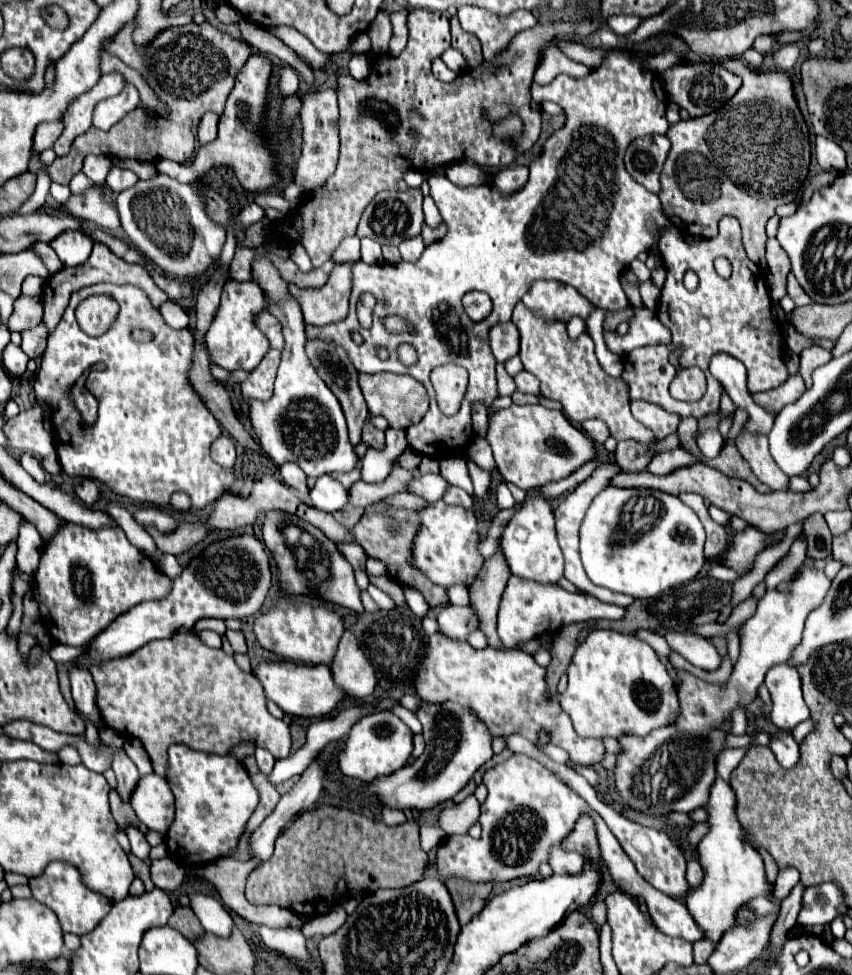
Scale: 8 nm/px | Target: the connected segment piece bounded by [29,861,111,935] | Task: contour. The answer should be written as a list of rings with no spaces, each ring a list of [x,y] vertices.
[[[53,861],[47,865],[47,869],[43,871],[43,875],[35,877],[29,881],[29,887],[33,891],[33,897],[47,905],[49,909],[53,909],[59,917],[59,923],[61,923],[61,929],[65,933],[75,933],[75,935],[85,935],[89,931],[95,929],[95,925],[109,913],[111,909],[111,901],[107,897],[101,897],[99,893],[87,889],[83,883],[81,883],[81,877],[79,877],[79,871],[69,865],[69,863],[63,863],[63,861]]]

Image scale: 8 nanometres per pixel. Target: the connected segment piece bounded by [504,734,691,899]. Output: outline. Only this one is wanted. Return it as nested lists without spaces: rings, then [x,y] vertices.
[[[512,734],[510,736],[505,736],[504,739],[506,748],[512,750],[514,753],[529,755],[529,757],[533,757],[533,759],[543,763],[547,769],[555,771],[555,773],[565,781],[565,784],[568,787],[573,789],[576,793],[579,793],[579,795],[581,795],[581,797],[583,797],[583,799],[585,799],[585,801],[587,801],[587,803],[605,819],[605,823],[609,825],[609,829],[613,831],[613,835],[615,835],[617,841],[621,843],[623,851],[625,851],[625,853],[629,855],[629,859],[635,863],[637,873],[641,873],[641,877],[645,877],[645,881],[649,881],[649,885],[653,885],[657,891],[661,891],[661,893],[665,893],[665,895],[669,895],[669,897],[677,897],[677,899],[681,899],[681,897],[685,897],[685,895],[689,893],[691,887],[689,887],[689,883],[685,881],[687,859],[685,859],[681,847],[679,847],[675,841],[671,841],[663,831],[649,829],[649,827],[643,827],[643,825],[639,825],[639,823],[627,821],[627,819],[625,819],[623,815],[619,815],[613,807],[605,805],[605,803],[597,797],[595,789],[587,783],[587,779],[565,764],[553,762],[544,753],[541,753],[532,742],[528,741],[523,736]]]

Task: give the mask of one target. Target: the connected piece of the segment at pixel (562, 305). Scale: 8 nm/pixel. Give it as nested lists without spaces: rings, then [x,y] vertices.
[[[547,279],[535,281],[523,297],[523,303],[533,311],[541,311],[547,319],[561,321],[569,321],[573,315],[587,319],[593,309],[593,305],[571,285]]]

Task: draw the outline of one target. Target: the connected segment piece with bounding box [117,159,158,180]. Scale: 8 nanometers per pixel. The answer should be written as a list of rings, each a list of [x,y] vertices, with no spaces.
[[[119,159],[117,165],[119,165],[119,167],[129,167],[129,169],[133,169],[142,180],[153,178],[156,172],[158,172],[153,163],[138,162],[134,159]]]

